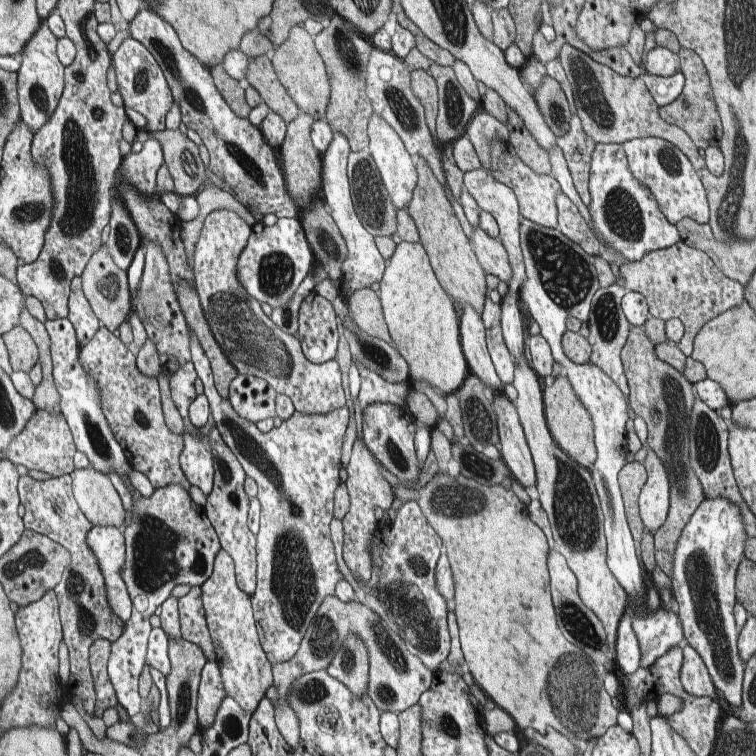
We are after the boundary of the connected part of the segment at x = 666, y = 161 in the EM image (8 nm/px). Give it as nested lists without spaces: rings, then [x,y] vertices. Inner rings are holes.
[[[637,138],[621,144],[627,152],[628,166],[632,174],[644,182],[656,196],[656,202],[667,218],[673,223],[683,218],[692,218],[698,224],[706,224],[709,219],[708,200],[702,182],[686,155],[667,140],[659,138]]]

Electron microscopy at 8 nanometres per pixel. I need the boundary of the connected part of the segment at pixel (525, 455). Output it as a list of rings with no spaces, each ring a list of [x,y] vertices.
[[[504,393],[493,395],[493,407],[497,414],[497,427],[501,459],[508,466],[511,476],[526,489],[536,485],[535,464],[520,426],[520,418],[514,402]]]

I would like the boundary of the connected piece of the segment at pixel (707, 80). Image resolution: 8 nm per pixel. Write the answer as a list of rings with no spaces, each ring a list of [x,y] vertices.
[[[681,48],[679,50],[681,71],[685,76],[685,85],[680,97],[674,102],[659,106],[658,113],[666,123],[679,126],[691,135],[695,145],[704,152],[709,146],[720,146],[723,135],[722,116],[716,106],[715,95],[712,91],[711,76],[707,74],[707,67],[703,59],[694,50]]]

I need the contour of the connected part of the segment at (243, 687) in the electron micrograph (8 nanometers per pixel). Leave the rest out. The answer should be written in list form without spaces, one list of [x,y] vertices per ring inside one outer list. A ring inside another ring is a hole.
[[[220,550],[215,558],[214,572],[201,586],[201,590],[210,636],[217,651],[216,661],[223,676],[224,690],[246,712],[254,713],[267,690],[273,686],[271,661],[260,642],[258,620],[255,618],[251,596],[238,583],[234,561],[226,550]]]

